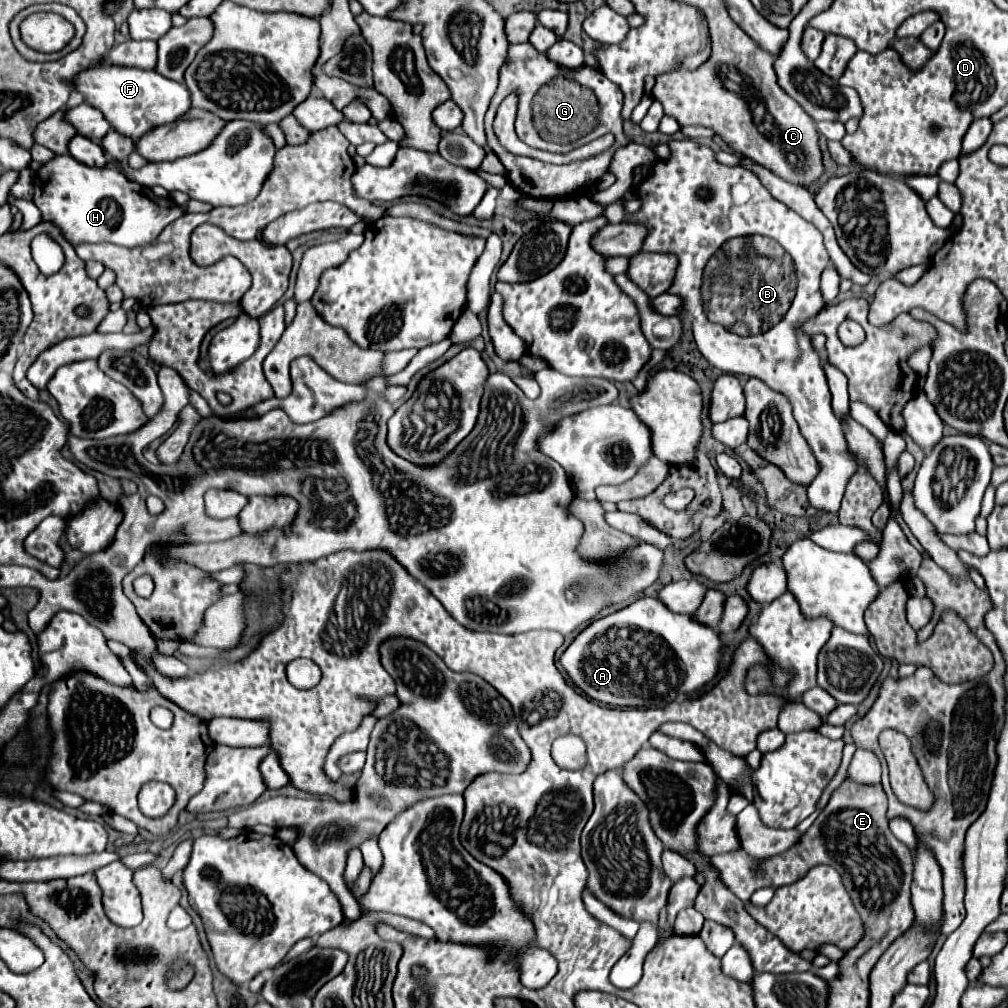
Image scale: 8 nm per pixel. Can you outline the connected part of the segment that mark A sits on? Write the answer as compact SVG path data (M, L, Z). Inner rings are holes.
M636 599L628 607L592 621L568 649L560 655L560 665L586 697L608 707L664 707L680 693L694 693L706 685L718 669L722 641L706 625L698 625L690 615L678 615L666 609L658 599Z

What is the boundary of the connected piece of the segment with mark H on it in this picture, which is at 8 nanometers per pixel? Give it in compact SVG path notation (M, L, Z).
M58 155L50 163L46 163L42 169L38 169L34 185L36 185L36 191L40 191L40 195L34 195L34 203L40 209L42 219L54 221L58 227L62 227L66 239L72 245L104 243L104 241L124 245L124 247L146 245L146 243L154 241L168 223L176 221L184 213L182 207L176 205L172 199L158 197L158 203L156 203L156 195L150 189L140 187L138 183L126 179L122 173L118 173L114 169L98 169L98 167L82 165L72 155Z

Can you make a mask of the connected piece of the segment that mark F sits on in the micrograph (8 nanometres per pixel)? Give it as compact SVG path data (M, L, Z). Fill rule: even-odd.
M102 59L98 65L92 65L74 77L74 91L84 97L84 103L102 111L114 131L130 139L140 139L152 127L170 123L190 109L190 93L184 85L170 81L156 71L120 67Z

